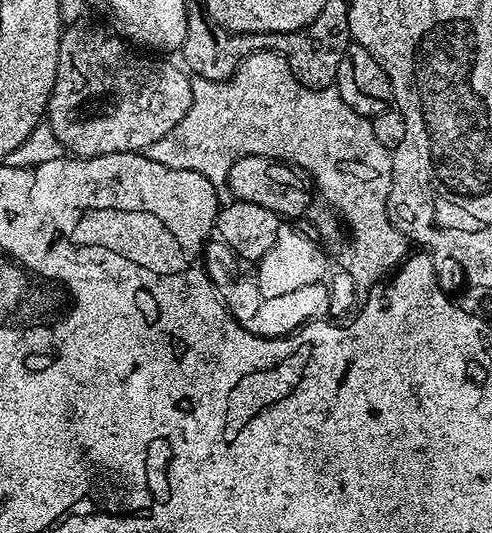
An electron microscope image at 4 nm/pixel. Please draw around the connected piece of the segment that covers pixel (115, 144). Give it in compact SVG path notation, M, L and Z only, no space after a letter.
M102 21L99 22L75 22L72 26L70 23L70 25L64 29L63 35L59 37L57 76L53 84L51 99L47 101L45 121L53 128L53 132L57 135L57 140L61 140L64 151L66 151L68 155L76 158L96 158L102 154L133 154L146 151L147 147L165 137L168 129L177 125L177 123L186 116L191 107L191 78L188 77L178 65L175 67L171 62L158 62L158 60L155 59L158 57L155 56L147 56L151 58L138 58L138 56L134 54L136 51L132 49L124 39L108 29Z

